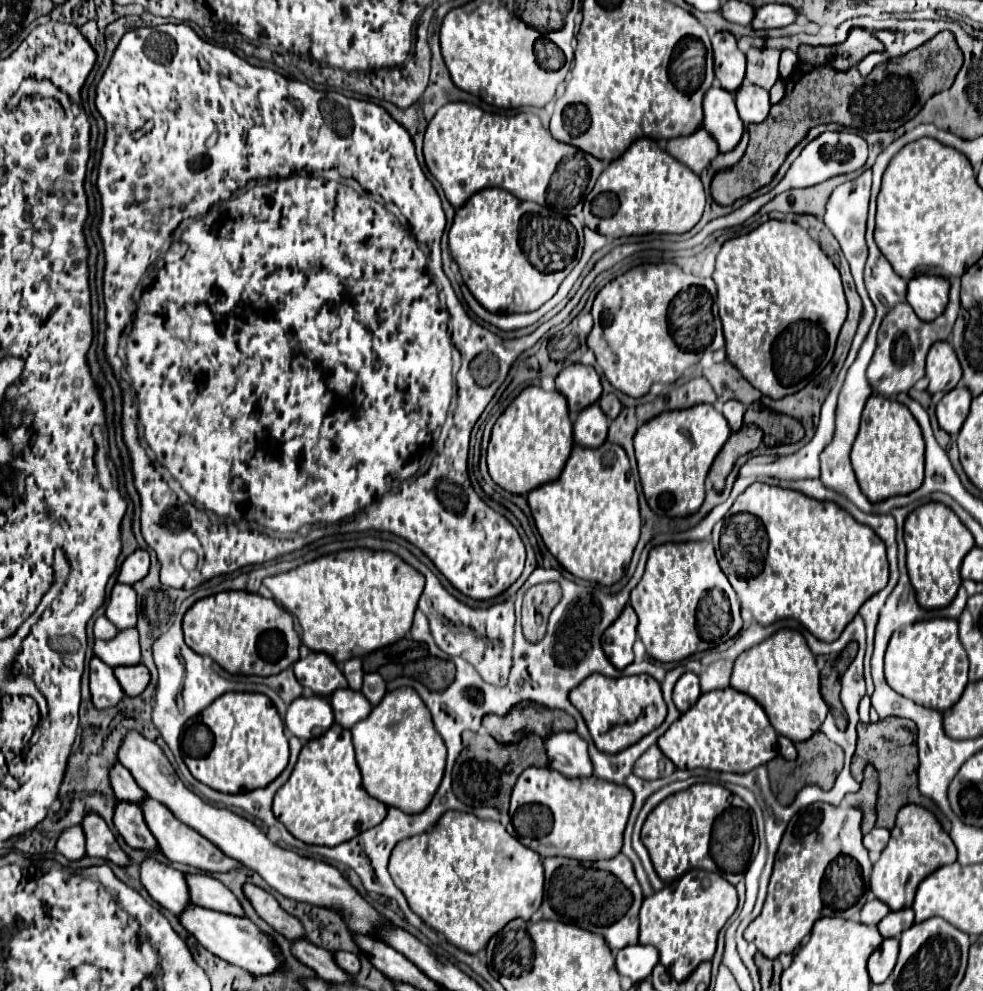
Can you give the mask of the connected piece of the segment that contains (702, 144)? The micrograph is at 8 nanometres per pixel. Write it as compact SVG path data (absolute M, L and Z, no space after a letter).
M698 129L688 137L676 137L668 141L666 151L676 161L692 169L696 175L700 175L706 169L706 165L718 155L718 145L706 131Z

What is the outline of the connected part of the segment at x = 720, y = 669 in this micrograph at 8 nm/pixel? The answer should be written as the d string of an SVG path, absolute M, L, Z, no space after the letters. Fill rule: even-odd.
M720 659L720 661L710 663L710 665L702 671L702 675L700 675L702 693L714 691L714 689L726 689L726 687L730 685L732 665L734 665L734 661L726 661L726 659Z

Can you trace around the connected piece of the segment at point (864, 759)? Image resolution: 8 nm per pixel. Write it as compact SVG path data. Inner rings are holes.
M888 717L878 723L870 723L858 727L858 747L852 757L852 775L860 779L866 763L872 763L880 775L880 791L878 791L878 823L884 827L894 825L896 811L906 803L926 803L928 799L918 793L916 785L916 769L918 769L918 751L916 751L916 725L910 719ZM924 799L924 801L922 801Z

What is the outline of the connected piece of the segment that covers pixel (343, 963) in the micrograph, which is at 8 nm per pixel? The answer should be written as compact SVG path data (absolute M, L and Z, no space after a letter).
M336 951L336 953L334 953L334 961L336 961L336 965L338 965L342 971L346 971L348 975L356 975L356 973L360 971L360 961L358 961L358 957L352 955L352 953L348 953L348 951Z

